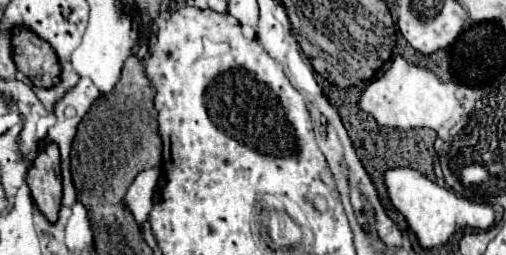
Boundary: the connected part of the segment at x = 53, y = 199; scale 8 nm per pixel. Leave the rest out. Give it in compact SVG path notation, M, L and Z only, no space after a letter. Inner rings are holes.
M48 141L42 145L42 149L36 153L32 161L26 181L38 209L46 215L48 221L56 221L60 199L62 199L60 155L56 143Z

